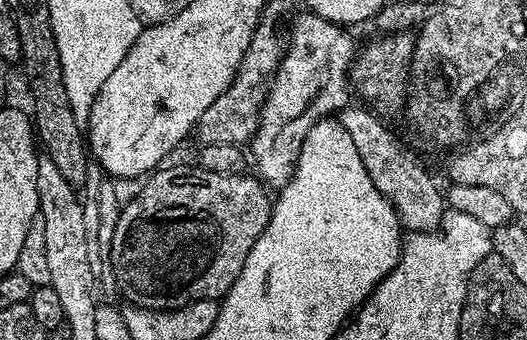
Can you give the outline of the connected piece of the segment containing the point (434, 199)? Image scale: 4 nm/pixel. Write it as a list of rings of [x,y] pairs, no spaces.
[[[348,107],[338,114],[338,121],[343,124],[345,131],[349,131],[349,136],[353,139],[353,143],[357,143],[357,155],[361,155],[361,159],[365,163],[365,171],[369,171],[369,179],[373,179],[373,187],[377,187],[377,191],[381,191],[381,195],[385,195],[385,199],[395,208],[395,213],[399,217],[399,224],[404,230],[412,233],[430,233],[438,230],[440,227],[439,220],[443,217],[443,209],[445,210],[445,197],[435,186],[433,178],[427,174],[425,166],[421,165],[386,129],[384,122],[370,108]]]

